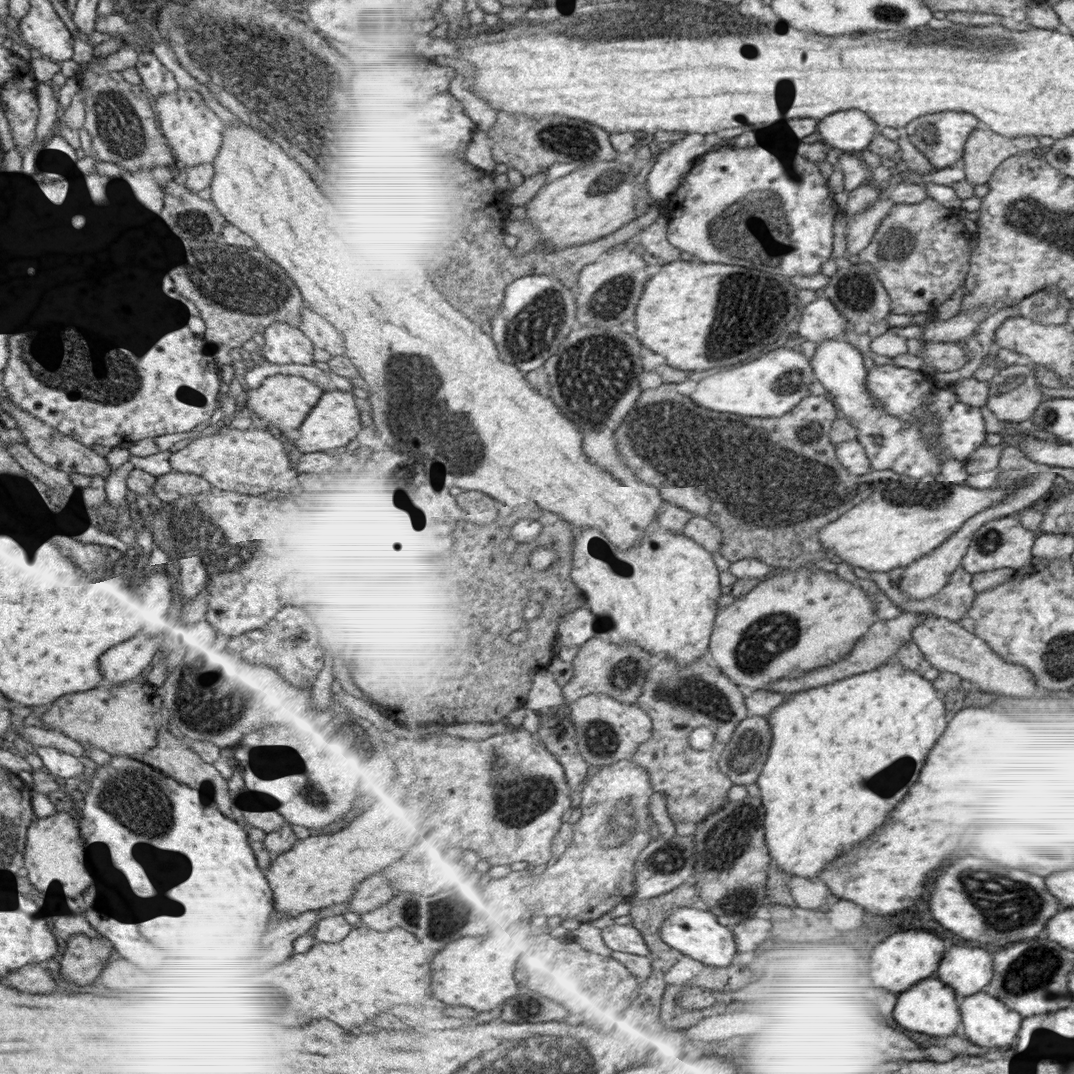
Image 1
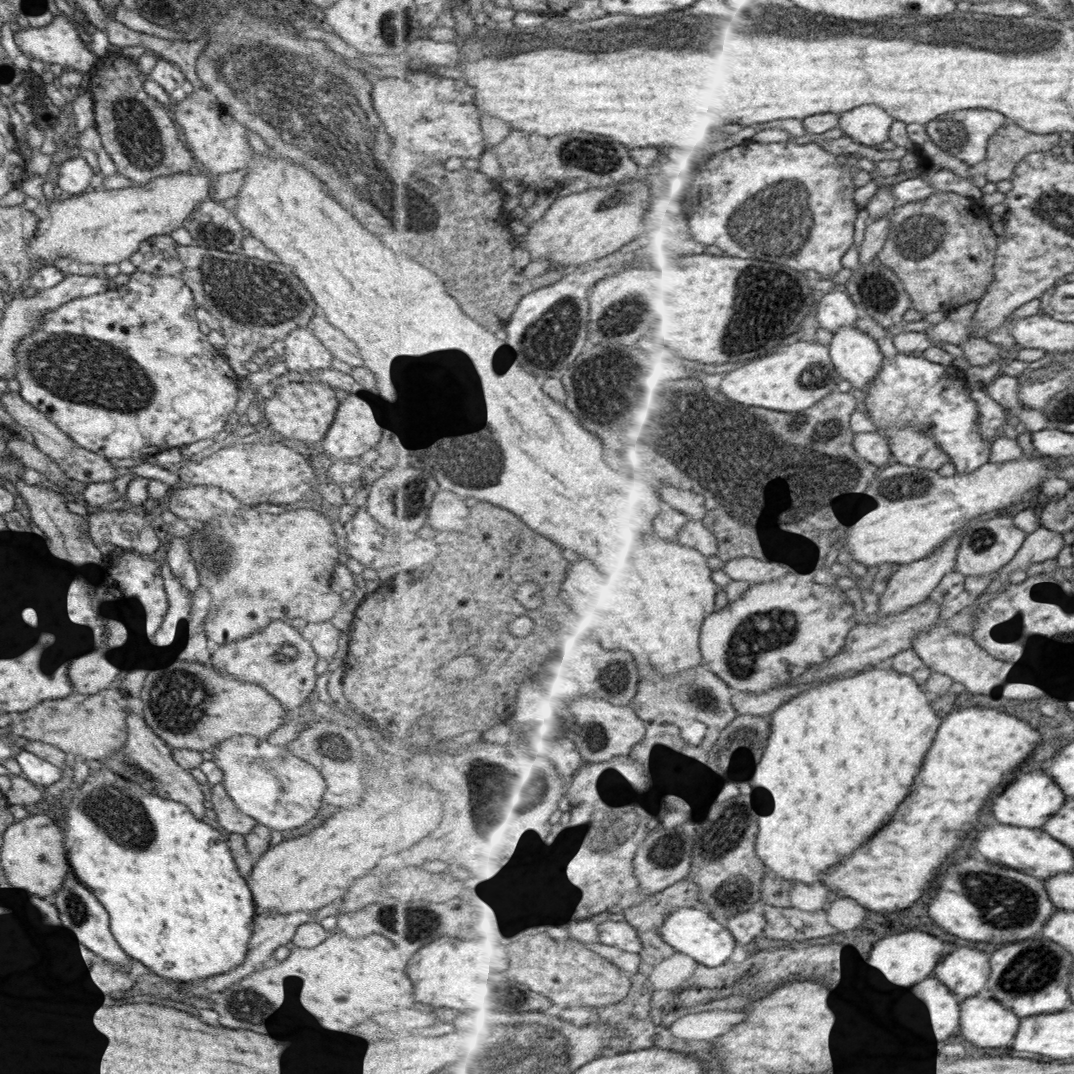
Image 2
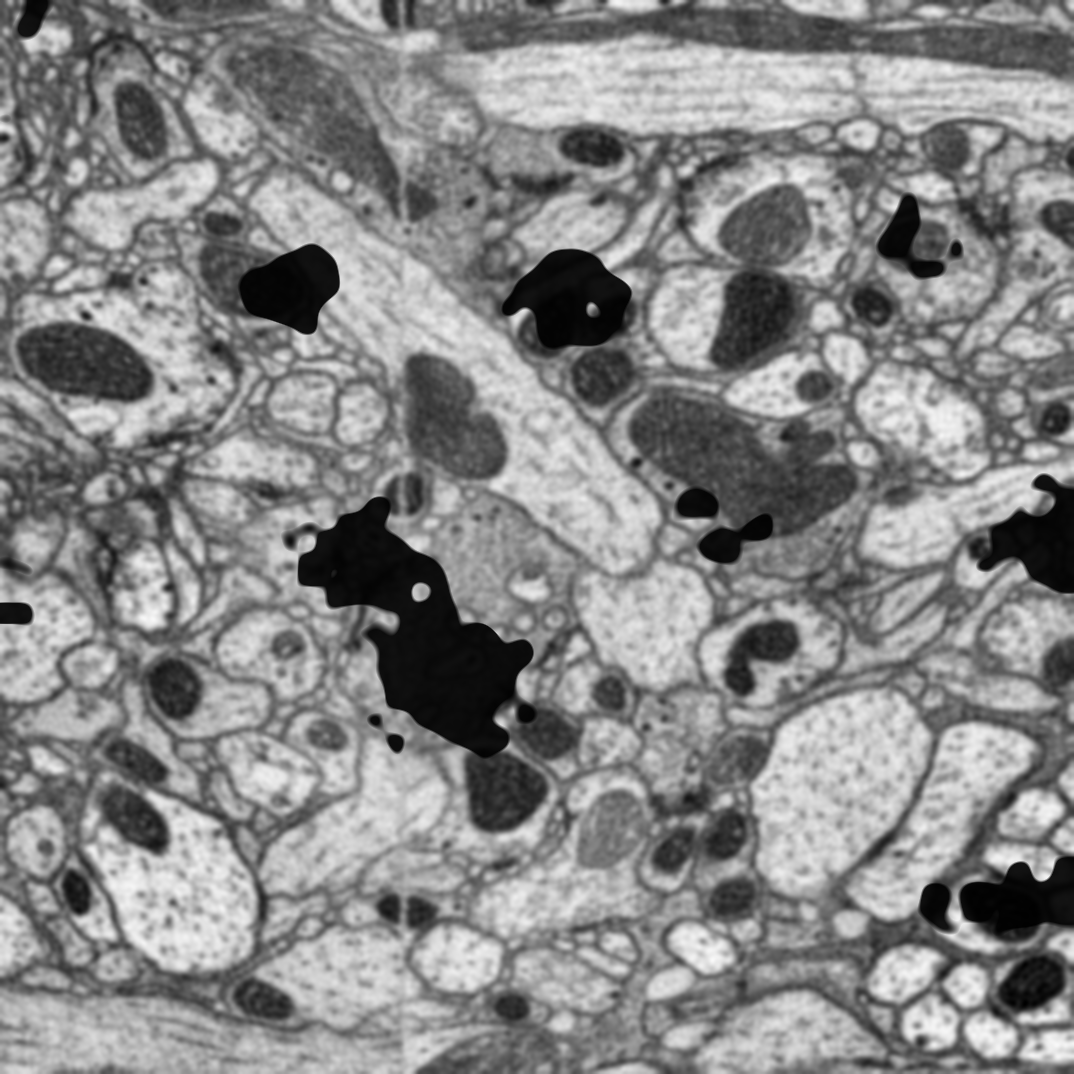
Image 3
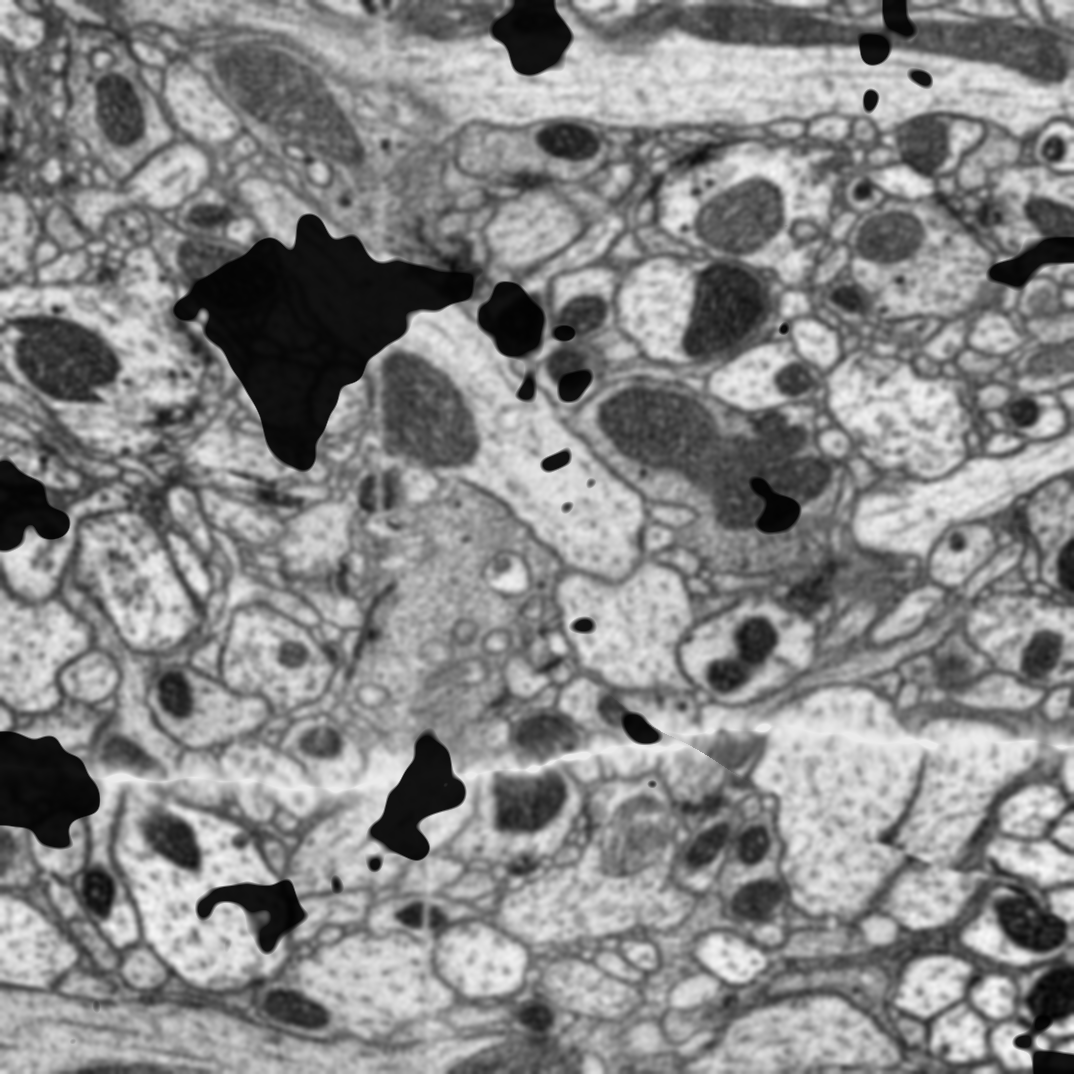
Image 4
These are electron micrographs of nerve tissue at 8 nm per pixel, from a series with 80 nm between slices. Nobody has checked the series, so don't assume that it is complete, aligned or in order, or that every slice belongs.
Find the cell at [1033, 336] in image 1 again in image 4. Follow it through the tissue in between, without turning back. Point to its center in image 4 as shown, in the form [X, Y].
[992, 332]

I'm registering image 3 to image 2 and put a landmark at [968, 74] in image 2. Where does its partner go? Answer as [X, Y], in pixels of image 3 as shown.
[966, 83]

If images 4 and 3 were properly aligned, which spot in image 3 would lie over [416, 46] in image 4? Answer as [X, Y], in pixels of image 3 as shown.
[439, 54]

